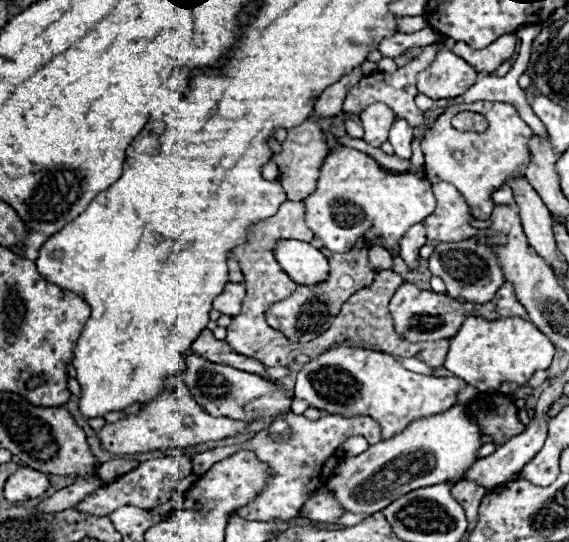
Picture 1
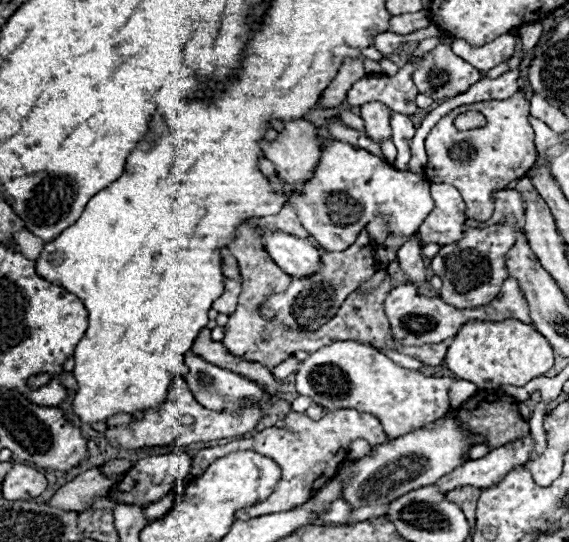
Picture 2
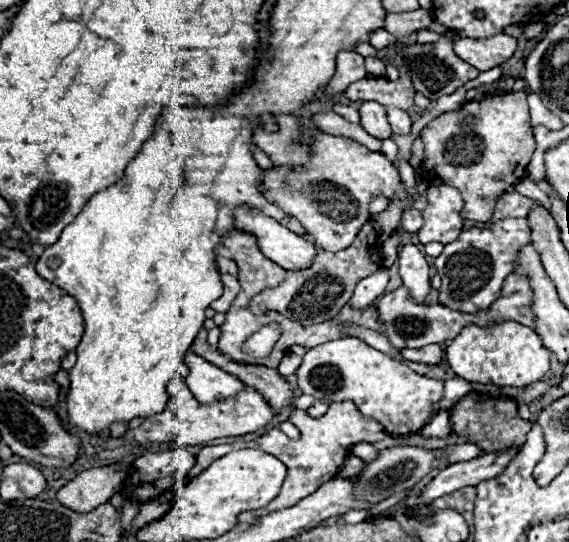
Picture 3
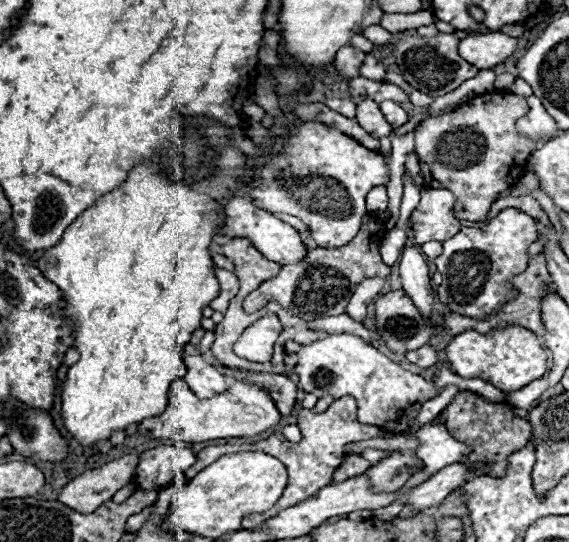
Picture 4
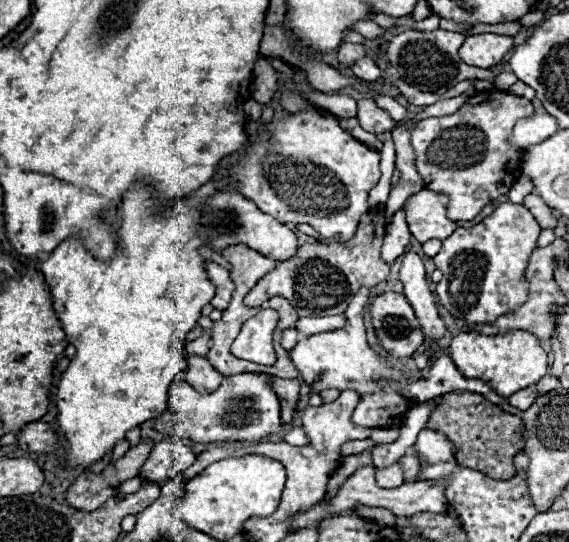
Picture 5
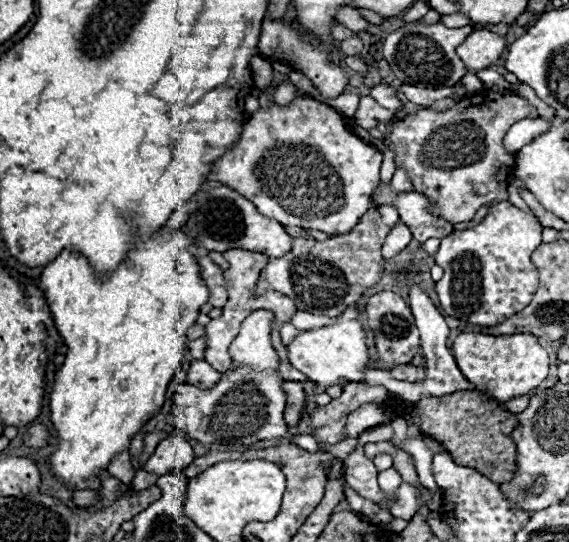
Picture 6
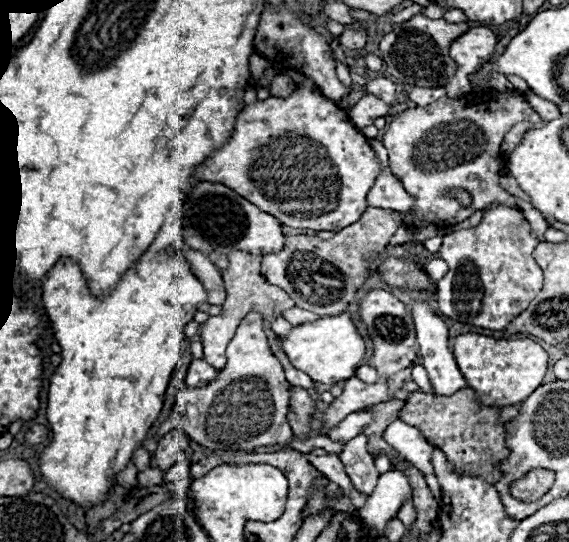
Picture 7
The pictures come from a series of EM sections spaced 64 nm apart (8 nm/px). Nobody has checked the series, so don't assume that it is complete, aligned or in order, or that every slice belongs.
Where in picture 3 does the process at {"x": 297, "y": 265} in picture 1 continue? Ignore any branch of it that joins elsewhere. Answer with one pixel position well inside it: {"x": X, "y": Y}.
{"x": 279, "y": 244}

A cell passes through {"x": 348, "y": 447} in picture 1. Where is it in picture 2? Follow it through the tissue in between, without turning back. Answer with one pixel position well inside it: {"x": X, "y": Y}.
{"x": 361, "y": 448}

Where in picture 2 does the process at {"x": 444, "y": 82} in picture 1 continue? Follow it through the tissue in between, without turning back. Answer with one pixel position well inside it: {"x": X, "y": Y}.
{"x": 440, "y": 75}

